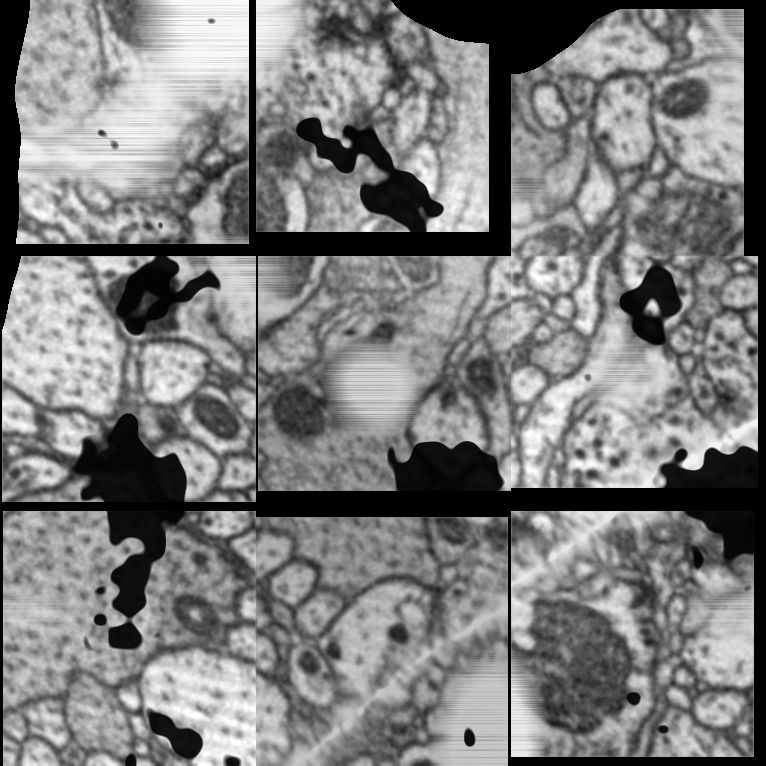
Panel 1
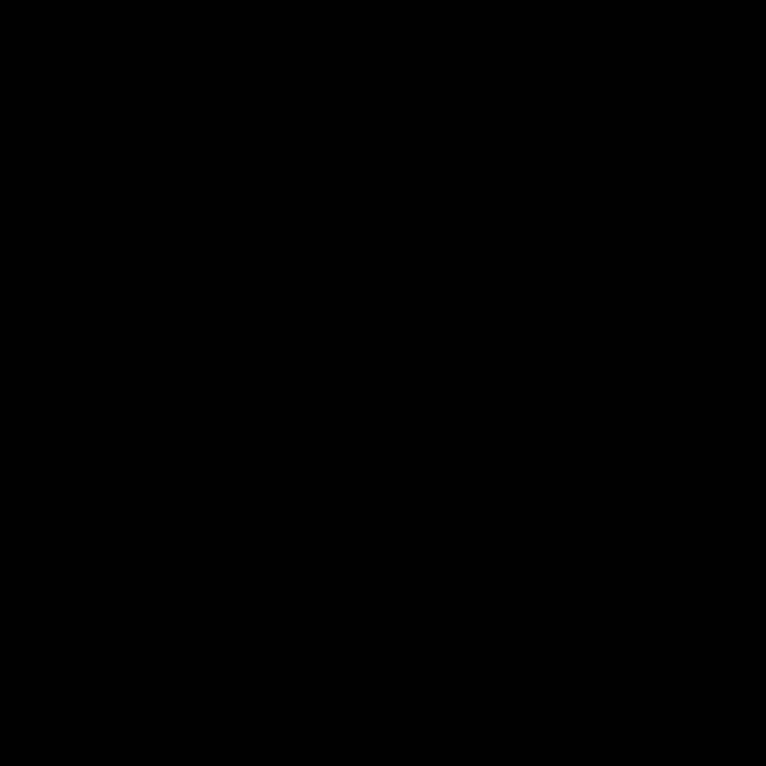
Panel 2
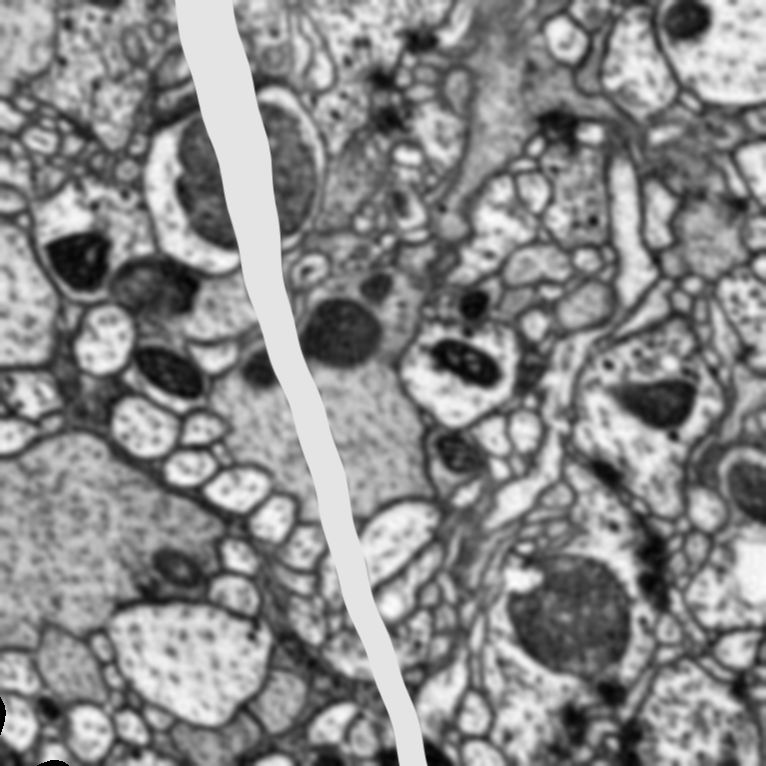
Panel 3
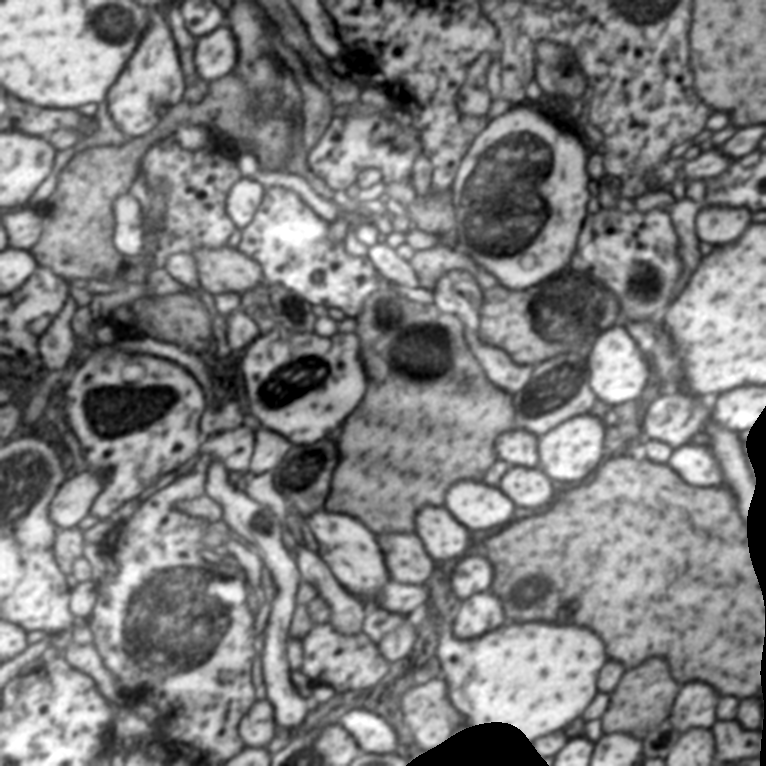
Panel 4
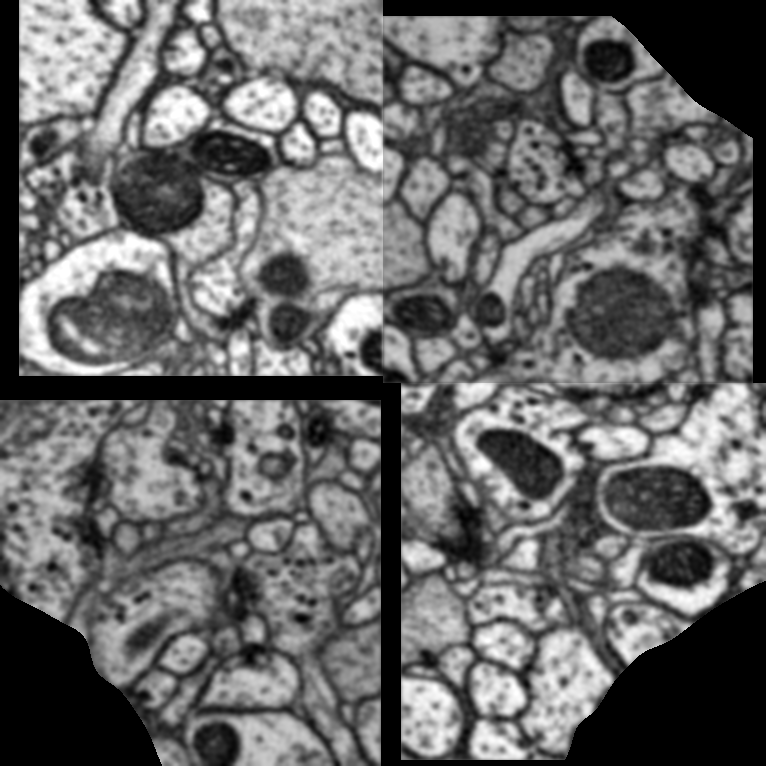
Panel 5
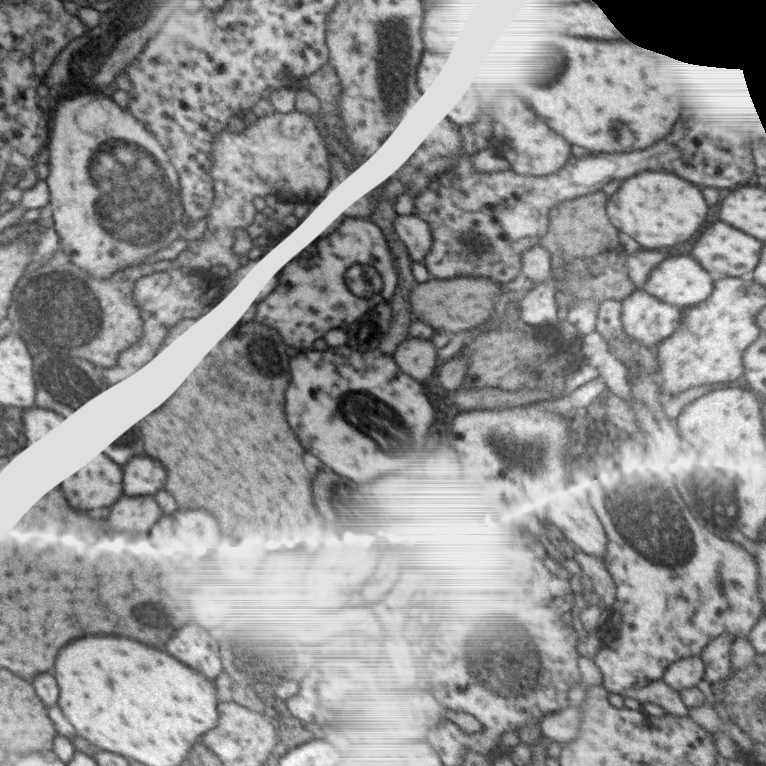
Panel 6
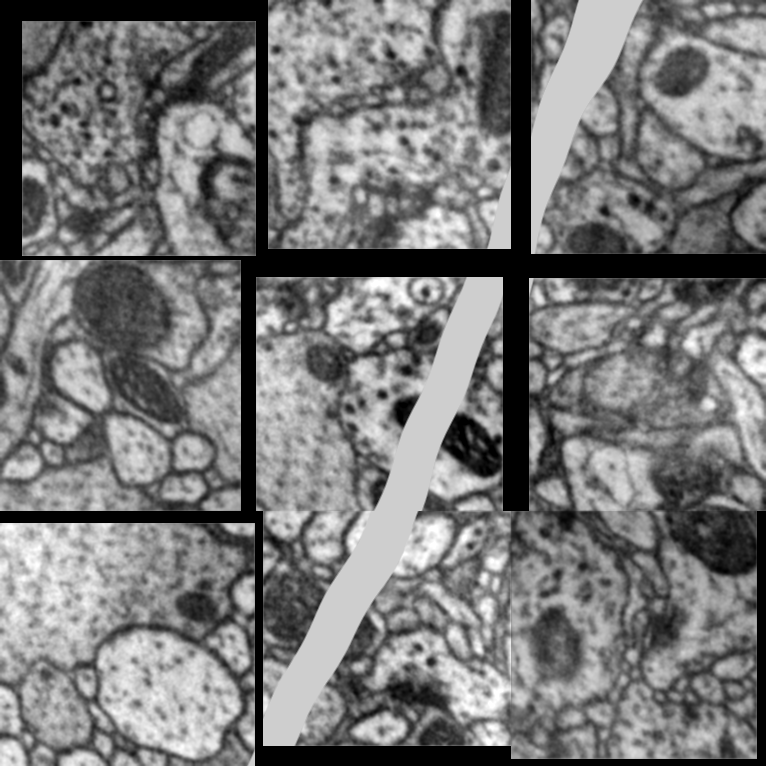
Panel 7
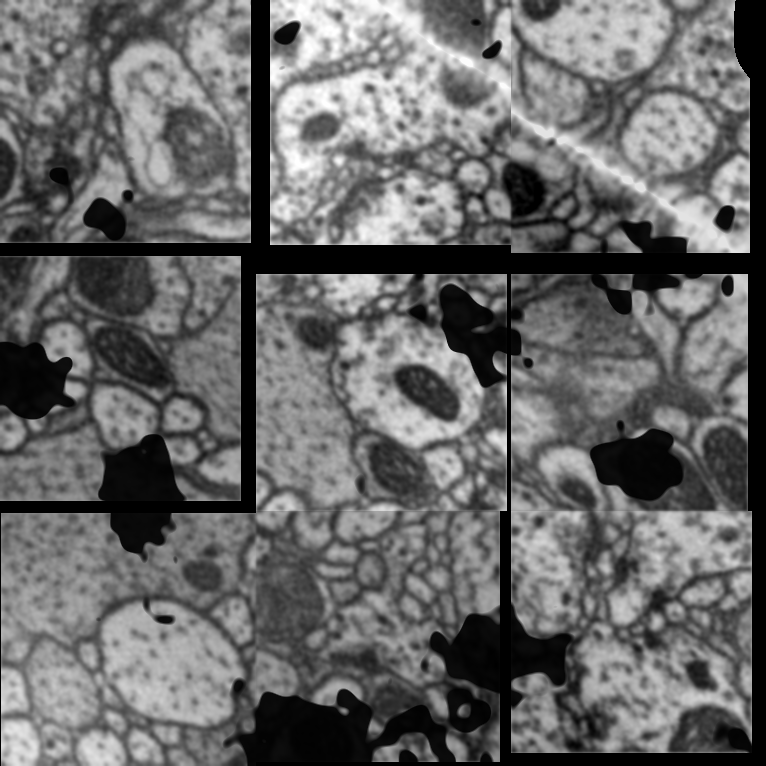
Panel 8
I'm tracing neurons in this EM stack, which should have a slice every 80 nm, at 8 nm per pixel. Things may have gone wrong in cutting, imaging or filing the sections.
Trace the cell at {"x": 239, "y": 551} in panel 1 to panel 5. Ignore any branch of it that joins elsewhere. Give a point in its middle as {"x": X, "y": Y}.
{"x": 369, "y": 139}

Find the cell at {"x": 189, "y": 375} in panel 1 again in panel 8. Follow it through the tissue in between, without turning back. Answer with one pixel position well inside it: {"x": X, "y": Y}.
{"x": 62, "y": 346}

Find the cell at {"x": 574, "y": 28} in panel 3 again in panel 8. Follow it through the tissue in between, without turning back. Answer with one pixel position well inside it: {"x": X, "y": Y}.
{"x": 510, "y": 40}

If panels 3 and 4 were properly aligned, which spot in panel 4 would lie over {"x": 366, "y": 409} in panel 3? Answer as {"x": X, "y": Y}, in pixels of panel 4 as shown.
{"x": 390, "y": 429}

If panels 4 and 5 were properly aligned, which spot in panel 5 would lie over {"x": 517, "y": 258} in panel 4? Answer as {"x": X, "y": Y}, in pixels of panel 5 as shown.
{"x": 155, "y": 267}

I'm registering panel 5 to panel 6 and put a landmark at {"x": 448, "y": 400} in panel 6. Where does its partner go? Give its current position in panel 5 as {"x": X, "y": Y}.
{"x": 432, "y": 432}

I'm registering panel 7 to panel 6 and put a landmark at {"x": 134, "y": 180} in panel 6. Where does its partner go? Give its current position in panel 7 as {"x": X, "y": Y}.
{"x": 244, "y": 194}

